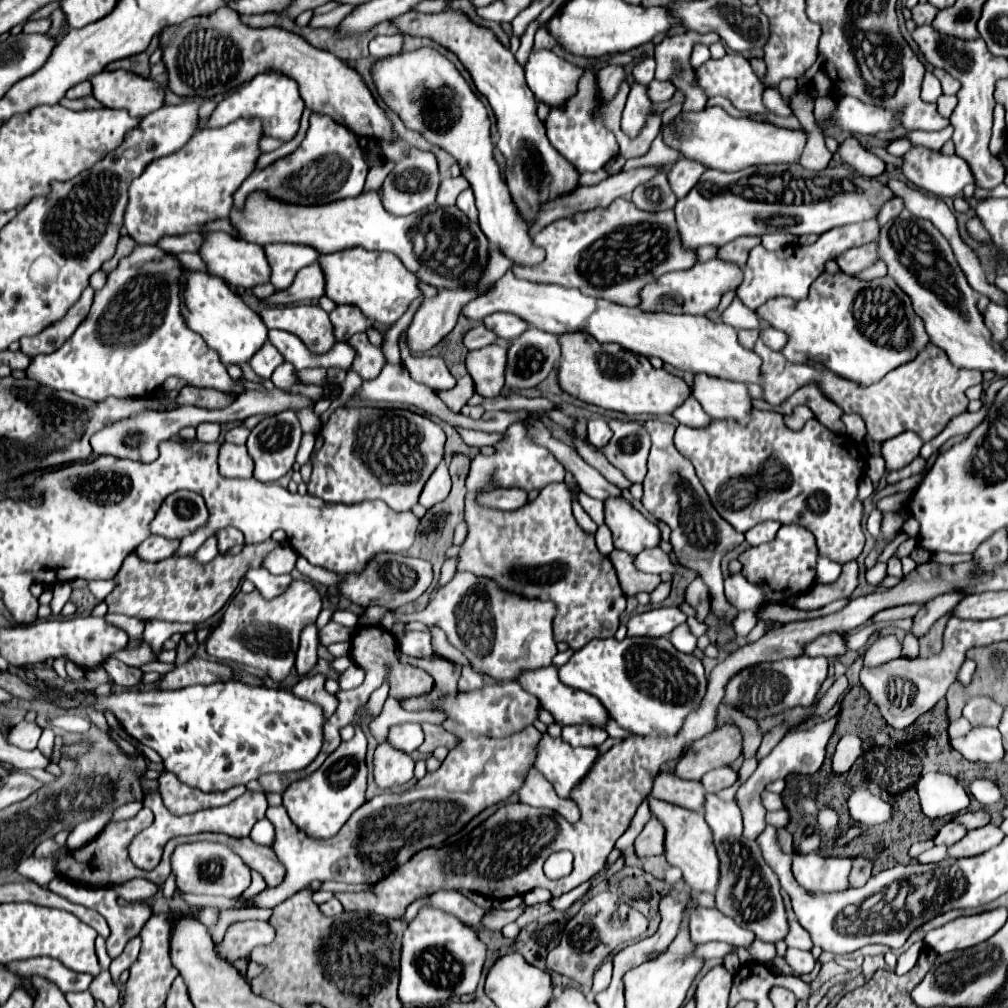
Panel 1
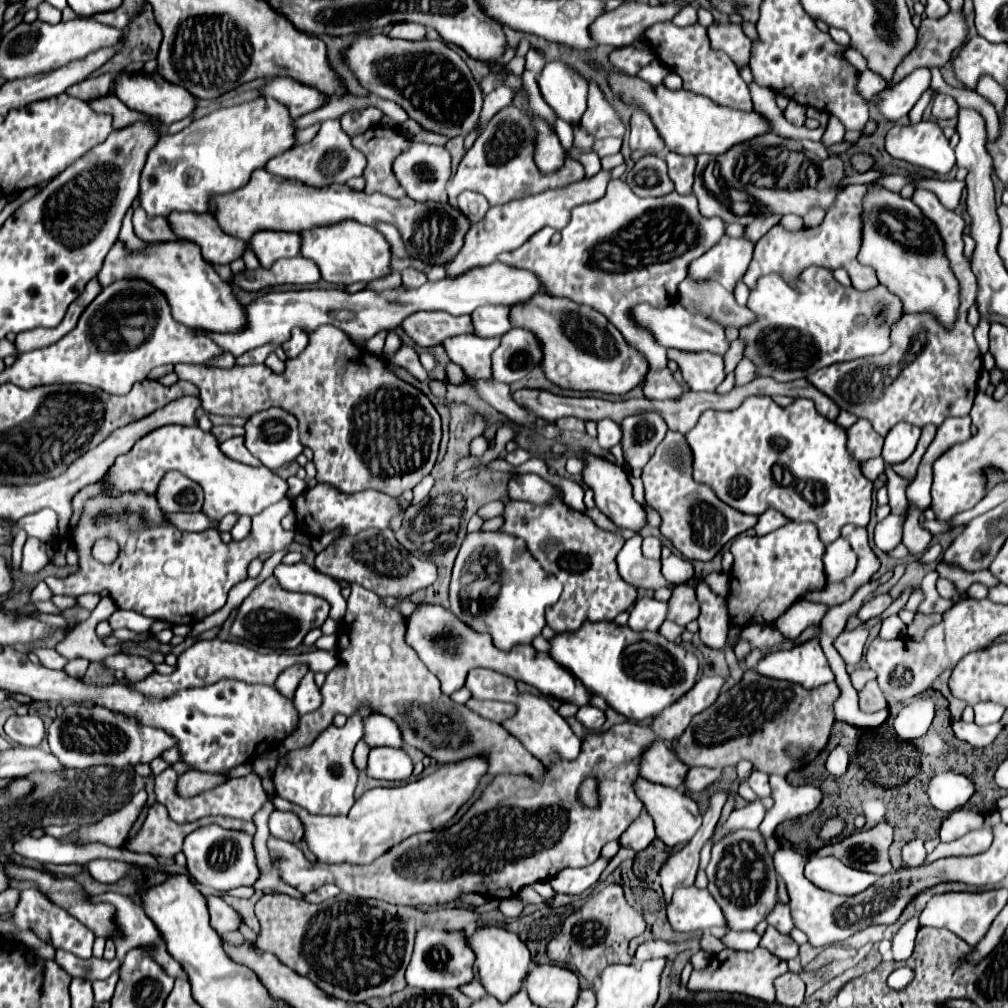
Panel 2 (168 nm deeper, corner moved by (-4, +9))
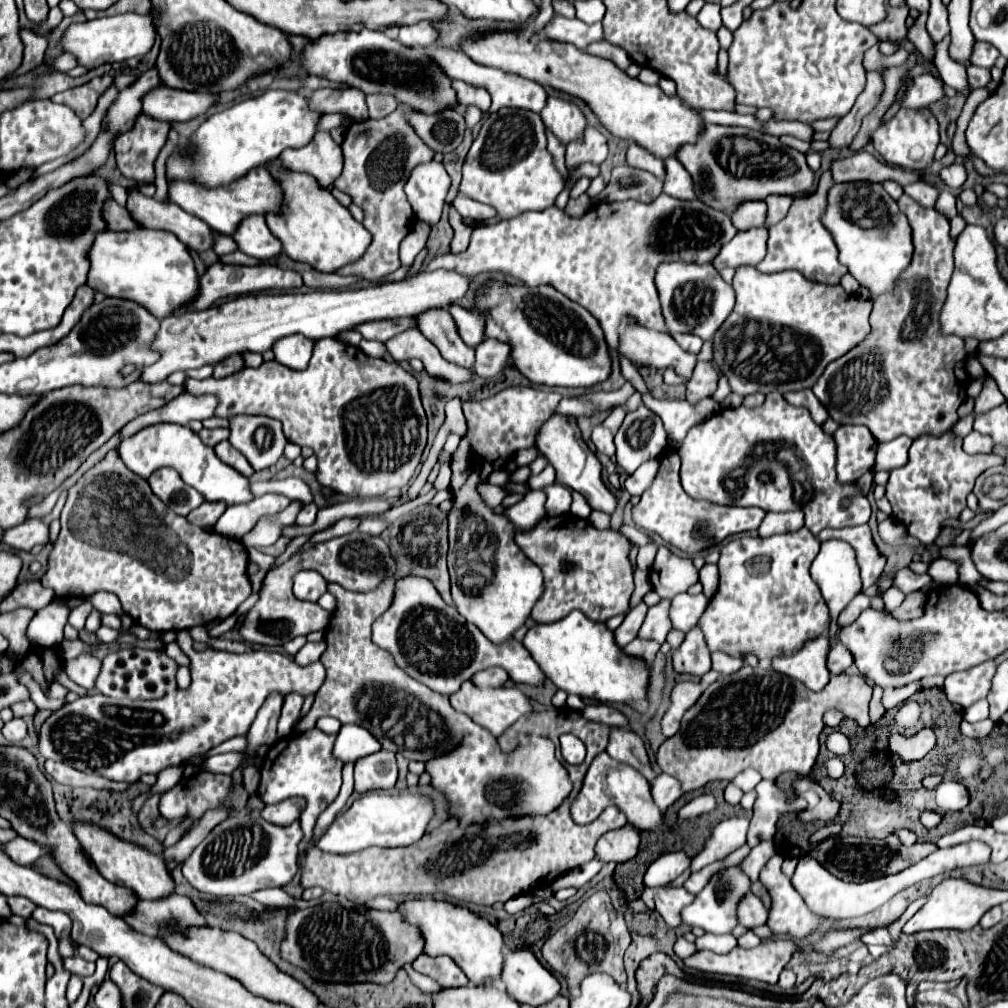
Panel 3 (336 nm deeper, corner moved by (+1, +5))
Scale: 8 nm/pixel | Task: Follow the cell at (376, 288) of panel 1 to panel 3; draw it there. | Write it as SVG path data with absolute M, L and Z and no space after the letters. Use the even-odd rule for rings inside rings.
M275 161L269 171L283 181L283 193L287 193L287 205L291 205L291 213L287 213L287 217L265 217L275 237L283 243L283 253L287 253L287 257L321 273L337 273L341 267L359 261L367 253L371 233L357 223L349 209L343 207L327 189L319 189L311 177L303 177L301 173L283 173Z

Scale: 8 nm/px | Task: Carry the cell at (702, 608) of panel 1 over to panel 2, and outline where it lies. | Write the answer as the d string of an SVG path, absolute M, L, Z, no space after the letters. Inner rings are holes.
M678 585L672 591L672 597L668 599L668 621L674 621L676 625L686 625L698 617L698 599L692 587Z

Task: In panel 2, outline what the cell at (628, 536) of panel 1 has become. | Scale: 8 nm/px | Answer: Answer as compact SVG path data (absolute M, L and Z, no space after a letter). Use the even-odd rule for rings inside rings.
M584 453L582 461L584 461L582 481L584 481L584 485L588 485L594 491L594 503L596 503L596 507L610 521L614 521L618 527L632 529L632 531L638 533L644 527L644 523L646 523L646 513L640 507L640 503L636 503L634 497L632 497L632 485L628 481L626 473L620 467L616 467L614 463L606 461L604 457L596 457L596 455L590 455L590 453Z

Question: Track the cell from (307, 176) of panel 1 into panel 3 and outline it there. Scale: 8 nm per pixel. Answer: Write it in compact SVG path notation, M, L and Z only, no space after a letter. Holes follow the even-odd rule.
M327 131L315 133L309 145L303 149L285 149L279 155L279 161L285 169L307 173L317 179L317 183L327 189L343 171L343 153L341 147L331 139Z

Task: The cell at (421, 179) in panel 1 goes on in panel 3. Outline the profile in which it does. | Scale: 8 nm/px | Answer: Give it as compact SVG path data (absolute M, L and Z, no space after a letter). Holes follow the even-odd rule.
M439 161L419 163L407 183L405 193L417 215L417 219L427 221L429 225L437 225L441 219L441 211L445 205L445 195L449 191L449 175Z

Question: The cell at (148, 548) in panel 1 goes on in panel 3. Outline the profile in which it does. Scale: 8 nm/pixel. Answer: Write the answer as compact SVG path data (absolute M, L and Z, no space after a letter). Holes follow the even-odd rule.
M201 503L199 509L193 509L189 515L187 515L187 521L197 525L197 527L213 527L217 523L217 519L223 515L225 507L219 505L219 503Z

